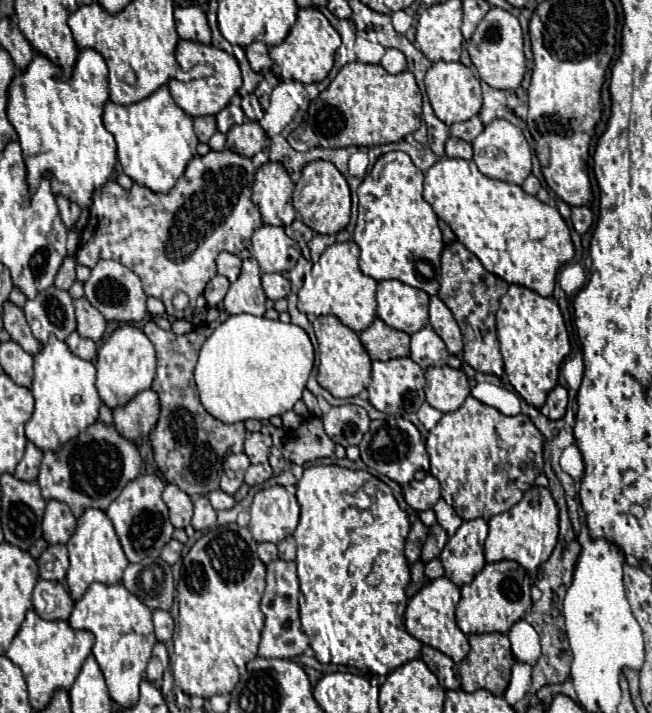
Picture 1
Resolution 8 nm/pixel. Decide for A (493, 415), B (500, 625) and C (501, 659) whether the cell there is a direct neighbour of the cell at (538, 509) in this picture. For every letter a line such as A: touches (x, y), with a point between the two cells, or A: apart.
A: touches (511, 506)
B: touches (512, 560)
C: apart

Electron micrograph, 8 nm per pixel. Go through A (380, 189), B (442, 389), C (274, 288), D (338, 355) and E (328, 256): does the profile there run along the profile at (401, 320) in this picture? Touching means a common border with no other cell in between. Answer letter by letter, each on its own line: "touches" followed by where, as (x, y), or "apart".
A: touches (406, 284)
B: apart
C: apart
D: apart
E: touches (375, 300)

